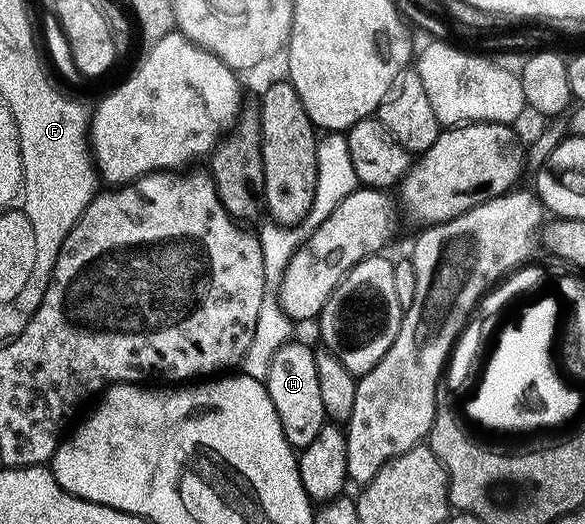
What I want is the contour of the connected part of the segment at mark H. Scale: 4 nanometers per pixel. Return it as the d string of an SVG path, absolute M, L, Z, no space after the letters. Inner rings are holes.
M296 341L283 344L274 353L264 382L266 392L272 399L273 408L280 417L285 439L295 449L308 446L326 422L326 410L321 400L313 348Z

